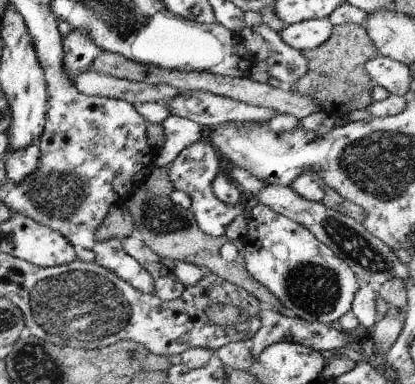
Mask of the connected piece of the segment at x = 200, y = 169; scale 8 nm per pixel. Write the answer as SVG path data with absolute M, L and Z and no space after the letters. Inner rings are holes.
M202 140L184 148L169 167L169 178L175 184L175 189L186 192L192 197L192 207L189 210L194 213L198 227L204 233L215 238L226 235L229 225L238 215L243 214L242 206L245 204L244 198L237 206L229 206L215 197L212 184L221 171L222 161L217 149L211 146L209 142Z

